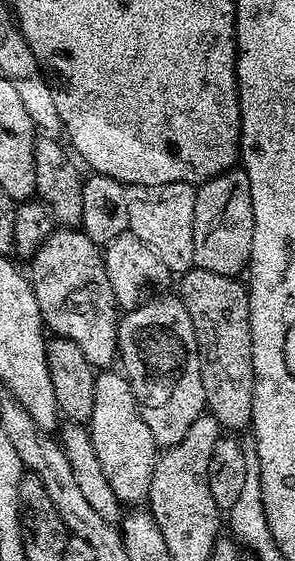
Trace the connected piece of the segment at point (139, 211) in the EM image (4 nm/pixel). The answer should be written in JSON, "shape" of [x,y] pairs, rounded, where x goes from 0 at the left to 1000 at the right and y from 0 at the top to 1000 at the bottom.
{"shape":[[[569,324],[556,332],[488,332],[444,328],[434,346],[434,396],[441,412],[475,424],[556,467],[580,488],[614,488],[658,476],[658,426],[651,396],[658,394],[661,330],[624,324]]]}

